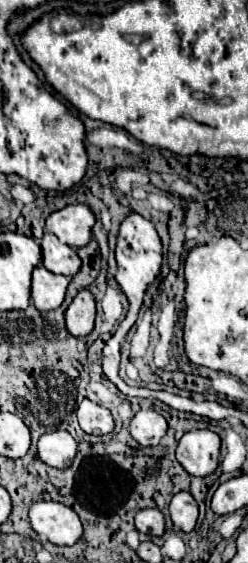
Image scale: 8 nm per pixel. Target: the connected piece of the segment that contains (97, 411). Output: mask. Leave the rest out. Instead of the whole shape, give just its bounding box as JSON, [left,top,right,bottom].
[77,398,115,436]

